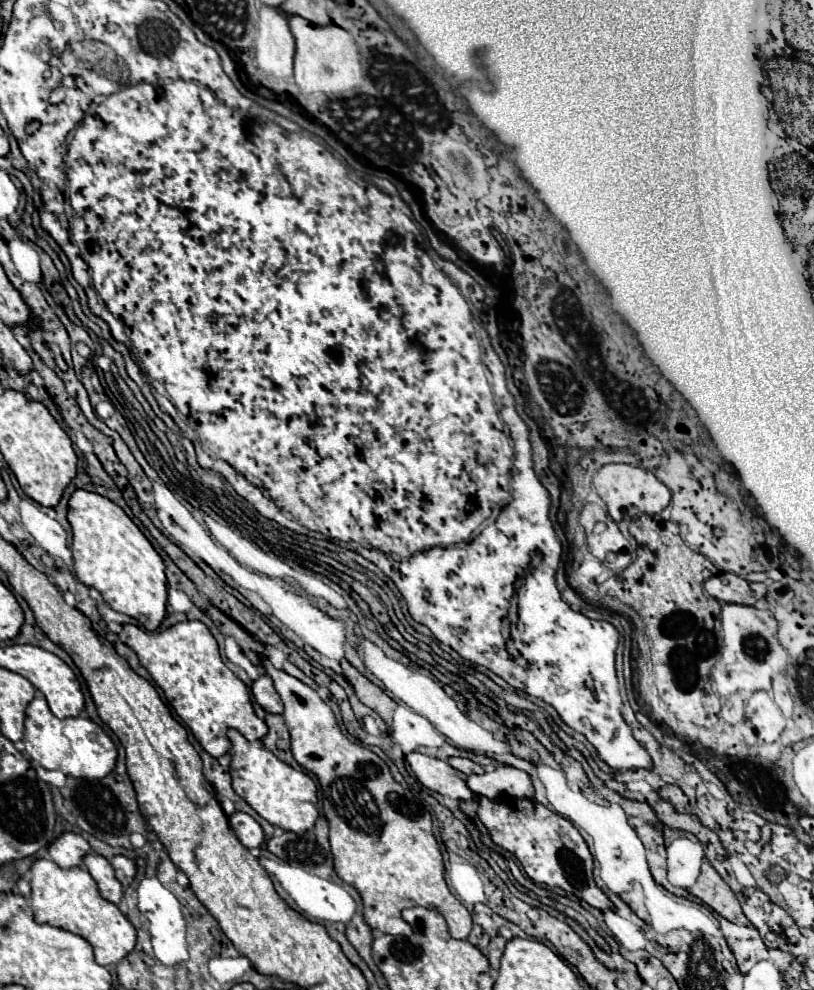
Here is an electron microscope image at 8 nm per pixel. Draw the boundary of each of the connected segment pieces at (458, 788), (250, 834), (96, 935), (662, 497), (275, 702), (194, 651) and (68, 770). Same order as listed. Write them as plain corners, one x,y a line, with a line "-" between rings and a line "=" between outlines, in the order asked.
408,753
406,761
410,763
414,775
418,781
428,787
430,791
436,791
440,795
448,795
452,799
472,799
474,793
468,791
464,779
466,775
450,767
442,759
434,759
422,753
=
234,813
234,815
230,815
230,825
244,847
252,849
252,847
260,847
264,843
264,831
254,821
254,817
250,817
246,813
=
38,859
30,867
30,887
30,907
34,911
34,921
48,923
52,927
66,929
84,937
94,949
96,963
104,967
118,963
134,949
136,929
114,903
108,903
100,897
98,887
86,869
60,869
56,863
48,859
=
610,463
604,465
596,475
594,475
594,487
600,499
606,503
610,517
620,523
626,519
638,519
640,515
658,515
662,509
668,507
670,503
670,491
668,487
656,479
652,471
646,471
642,467
632,467
632,465
622,465
622,463
=
262,675
258,681
254,681
252,693
254,693
254,699
258,701
258,705
260,705
266,713
276,713
276,715
280,715
280,713
284,711
282,699
280,699
280,695
276,693
276,689
274,689
274,685
272,685
272,679
270,679
268,675
=
184,621
184,623
176,623
160,633
146,633
136,625
124,625
122,633
120,633
120,641
136,651
140,665
150,673
154,683
164,691
170,707
190,727
190,731
194,733
194,737
198,739
198,743
204,747
204,751
208,755
222,757
230,749
230,741
226,737
228,727
238,729
248,741
258,741
264,737
264,731
268,731
268,727
264,727
264,721
254,715
246,685
224,665
220,651
218,651
218,643
204,623
=
36,697
26,707
25,753
35,764
47,770
60,770
70,777
102,779
116,765
116,745
108,733
90,719
58,719
44,697

